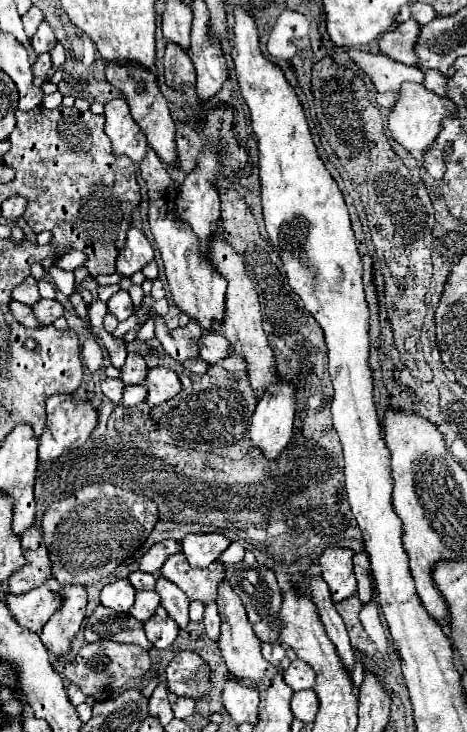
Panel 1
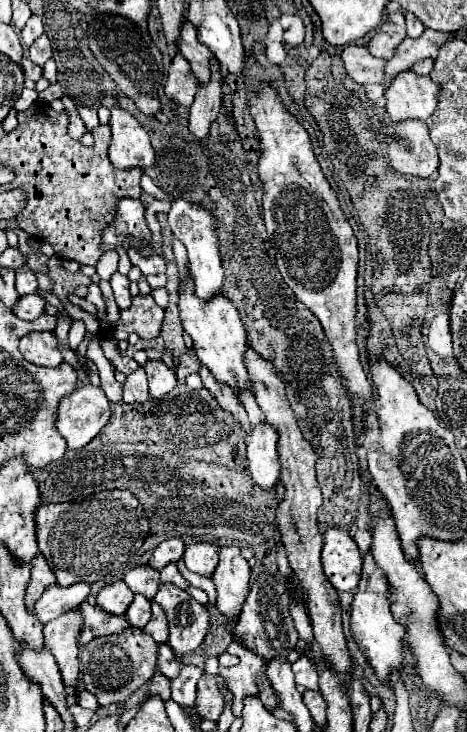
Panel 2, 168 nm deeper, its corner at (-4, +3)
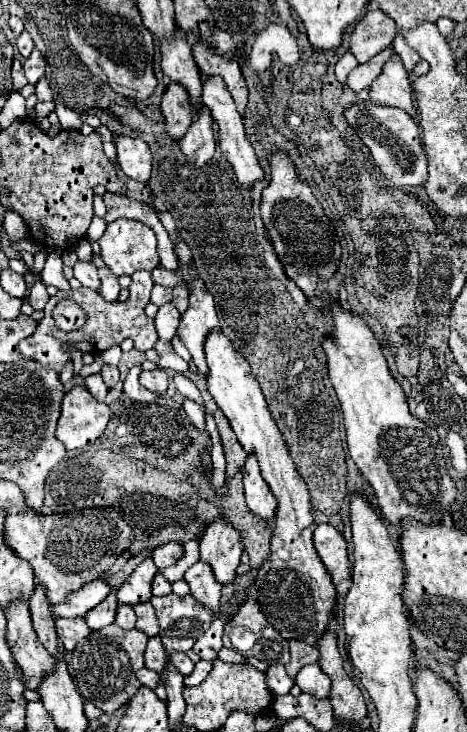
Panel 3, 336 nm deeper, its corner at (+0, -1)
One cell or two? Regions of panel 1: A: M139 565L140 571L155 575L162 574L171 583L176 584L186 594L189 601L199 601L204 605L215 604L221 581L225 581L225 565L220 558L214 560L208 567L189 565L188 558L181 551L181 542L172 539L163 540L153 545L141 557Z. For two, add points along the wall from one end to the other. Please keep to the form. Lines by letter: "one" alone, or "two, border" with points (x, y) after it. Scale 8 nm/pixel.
A: two, border (180, 551), (172, 554), (161, 565), (158, 573)

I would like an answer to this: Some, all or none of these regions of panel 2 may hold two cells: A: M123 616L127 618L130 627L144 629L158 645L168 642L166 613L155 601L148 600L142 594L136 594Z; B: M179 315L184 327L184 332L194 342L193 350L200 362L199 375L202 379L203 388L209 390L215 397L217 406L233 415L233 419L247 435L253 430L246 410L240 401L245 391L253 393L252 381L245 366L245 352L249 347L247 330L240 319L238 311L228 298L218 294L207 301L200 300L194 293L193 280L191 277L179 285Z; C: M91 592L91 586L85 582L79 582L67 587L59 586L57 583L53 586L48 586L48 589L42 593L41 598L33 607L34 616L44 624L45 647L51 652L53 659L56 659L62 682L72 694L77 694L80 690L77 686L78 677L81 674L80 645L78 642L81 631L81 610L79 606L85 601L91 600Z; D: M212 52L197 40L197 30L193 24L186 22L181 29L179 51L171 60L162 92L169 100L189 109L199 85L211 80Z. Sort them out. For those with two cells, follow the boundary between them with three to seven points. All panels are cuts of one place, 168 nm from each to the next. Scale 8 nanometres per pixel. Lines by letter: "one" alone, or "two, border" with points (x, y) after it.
A: two, border (151, 601), (150, 616), (143, 626), (144, 628)
B: two, border (201, 366), (203, 365), (221, 383), (225, 383), (239, 398)
C: two, border (78, 609), (68, 610), (44, 624)
D: two, border (179, 51), (187, 61), (191, 72), (199, 84)

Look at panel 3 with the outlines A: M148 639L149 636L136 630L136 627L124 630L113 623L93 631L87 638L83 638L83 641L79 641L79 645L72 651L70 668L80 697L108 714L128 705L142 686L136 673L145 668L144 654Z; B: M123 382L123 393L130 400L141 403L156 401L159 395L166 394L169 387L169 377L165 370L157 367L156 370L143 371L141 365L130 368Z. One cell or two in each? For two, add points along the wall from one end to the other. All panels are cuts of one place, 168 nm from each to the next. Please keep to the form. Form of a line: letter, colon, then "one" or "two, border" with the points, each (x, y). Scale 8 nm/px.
A: one
B: two, border (143, 371), (139, 374), (138, 380), (149, 391), (155, 392), (158, 395)

